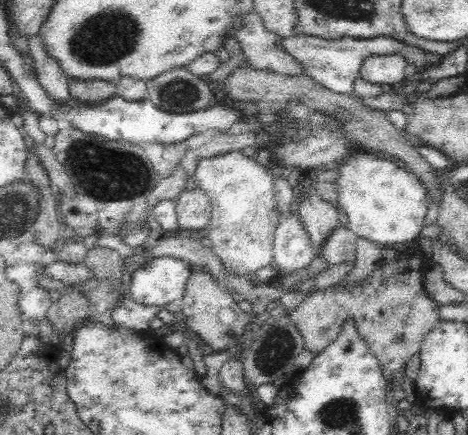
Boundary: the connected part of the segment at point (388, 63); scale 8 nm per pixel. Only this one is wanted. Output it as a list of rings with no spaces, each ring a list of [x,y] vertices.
[[[400,53],[373,55],[363,61],[361,78],[372,84],[404,82],[412,73],[412,62]]]

